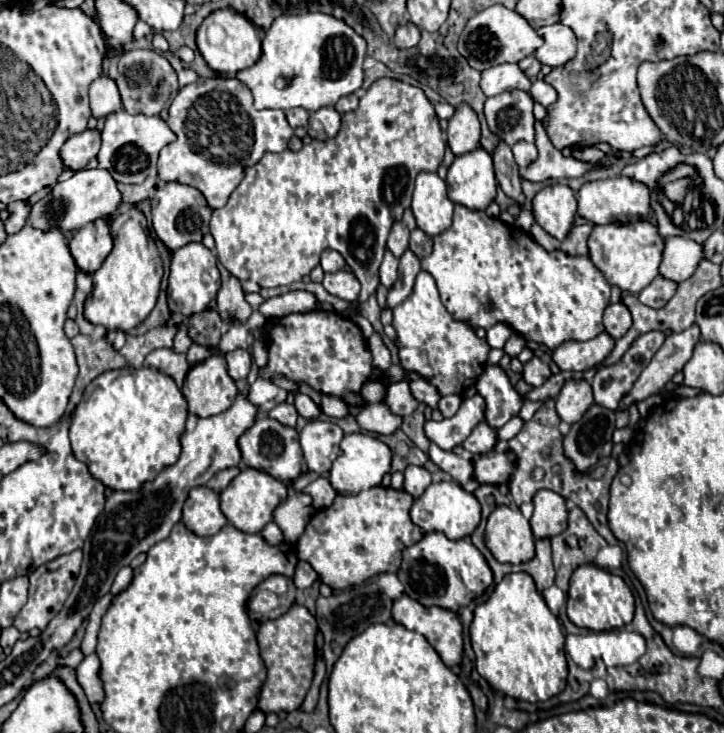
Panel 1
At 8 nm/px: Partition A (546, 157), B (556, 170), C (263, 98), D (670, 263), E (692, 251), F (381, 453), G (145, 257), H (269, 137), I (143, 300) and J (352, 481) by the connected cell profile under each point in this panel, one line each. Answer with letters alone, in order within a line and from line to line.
A B
C
D E
F J
G I
H

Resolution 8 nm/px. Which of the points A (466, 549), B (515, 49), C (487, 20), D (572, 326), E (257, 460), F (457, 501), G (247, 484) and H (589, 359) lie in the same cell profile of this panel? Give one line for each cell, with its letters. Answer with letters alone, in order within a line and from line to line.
A
B C
D
E
F
G
H

